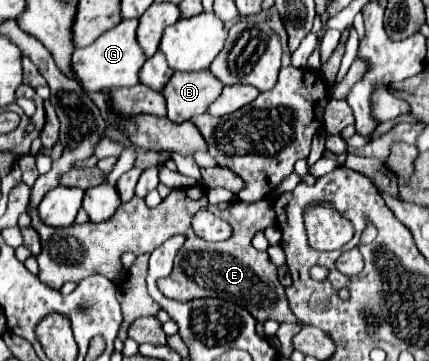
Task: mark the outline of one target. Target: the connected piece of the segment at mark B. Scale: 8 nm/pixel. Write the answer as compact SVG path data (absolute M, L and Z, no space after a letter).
M209 70L175 72L163 88L169 110L167 118L171 122L185 122L197 114L207 112L207 108L219 98L221 90L223 82Z

